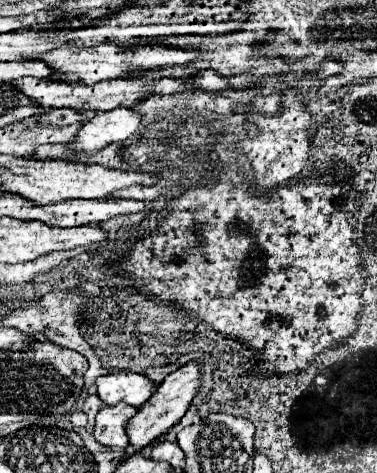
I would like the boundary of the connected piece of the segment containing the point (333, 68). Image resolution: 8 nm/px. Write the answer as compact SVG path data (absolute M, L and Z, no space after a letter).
M332 59L322 61L322 69L318 71L318 75L320 75L320 77L336 75L336 73L342 73L342 63L340 63L340 61L332 61Z

